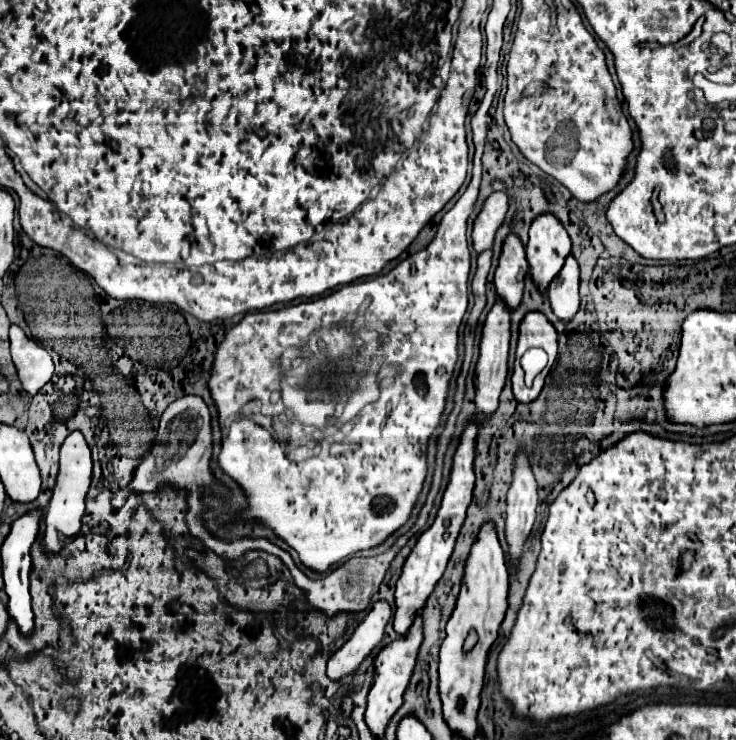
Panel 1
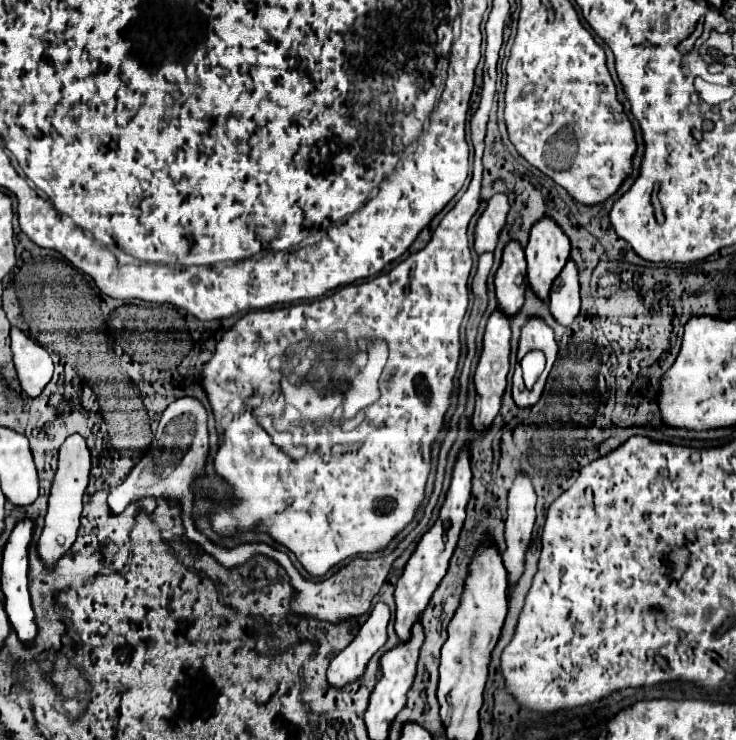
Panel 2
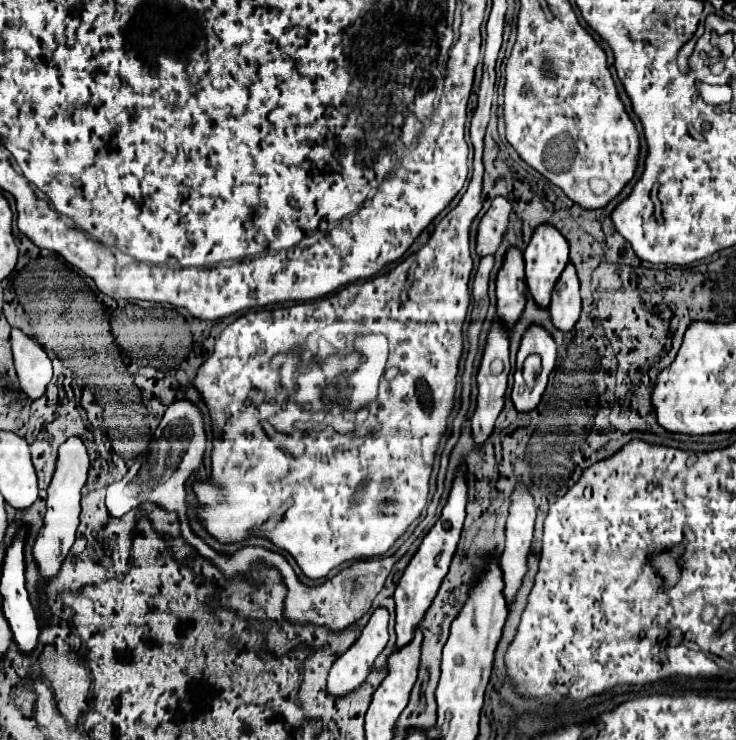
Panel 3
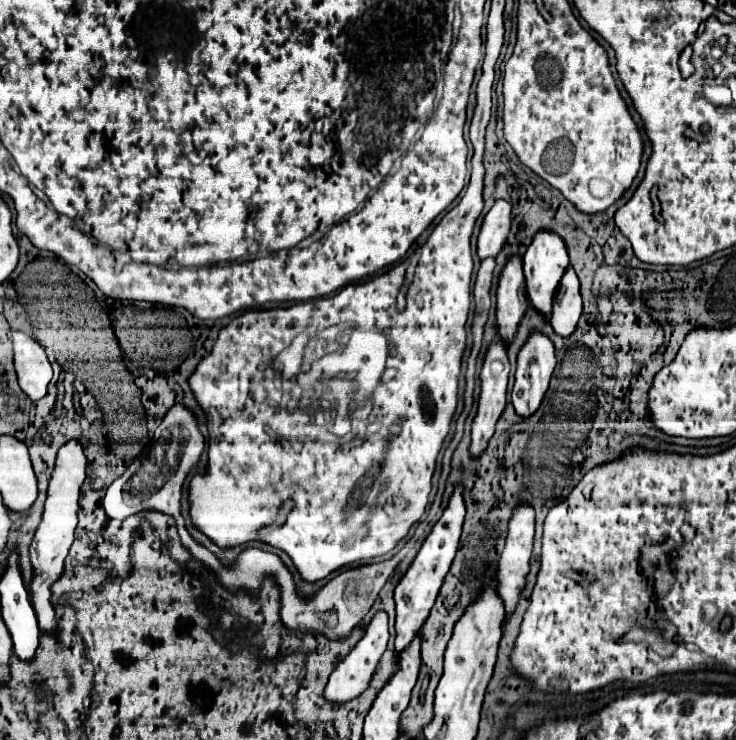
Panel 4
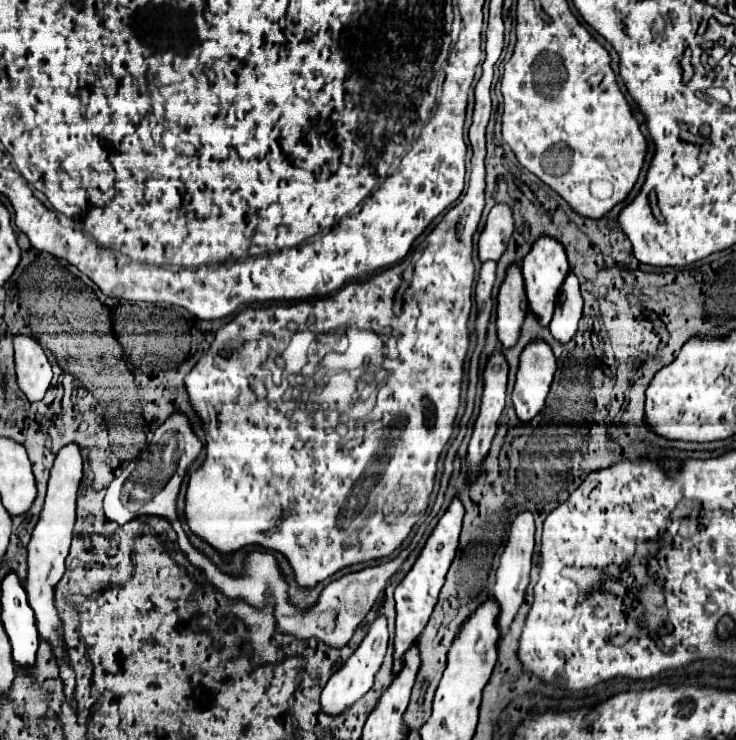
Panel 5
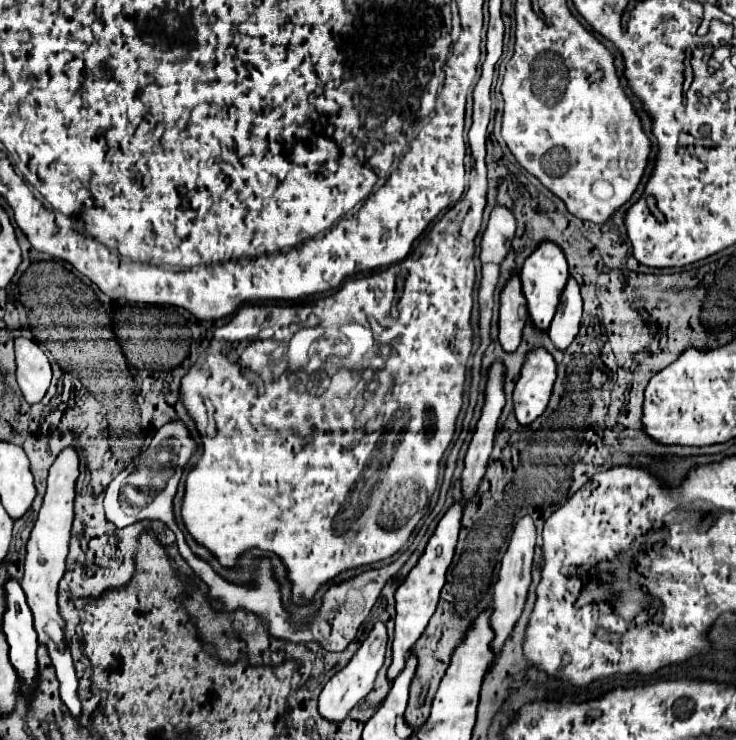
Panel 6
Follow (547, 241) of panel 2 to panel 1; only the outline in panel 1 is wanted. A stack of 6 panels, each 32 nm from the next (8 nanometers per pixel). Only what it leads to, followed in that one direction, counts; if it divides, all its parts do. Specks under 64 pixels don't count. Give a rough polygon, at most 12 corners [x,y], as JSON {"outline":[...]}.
{"outline":[[552,214],[532,222],[526,260],[542,294],[570,246]]}

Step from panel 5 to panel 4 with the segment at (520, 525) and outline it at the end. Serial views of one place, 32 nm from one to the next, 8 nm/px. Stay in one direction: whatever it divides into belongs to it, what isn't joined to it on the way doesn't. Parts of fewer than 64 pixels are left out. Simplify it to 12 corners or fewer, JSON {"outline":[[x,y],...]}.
{"outline":[[514,508],[498,564],[504,624],[530,572],[534,510]]}

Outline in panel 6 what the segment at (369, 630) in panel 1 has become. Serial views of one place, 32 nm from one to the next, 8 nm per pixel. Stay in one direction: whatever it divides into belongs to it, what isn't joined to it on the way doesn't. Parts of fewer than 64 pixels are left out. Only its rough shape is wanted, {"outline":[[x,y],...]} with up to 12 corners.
{"outline":[[376,624],[346,668],[320,692],[318,712],[344,722],[384,664],[386,628]]}

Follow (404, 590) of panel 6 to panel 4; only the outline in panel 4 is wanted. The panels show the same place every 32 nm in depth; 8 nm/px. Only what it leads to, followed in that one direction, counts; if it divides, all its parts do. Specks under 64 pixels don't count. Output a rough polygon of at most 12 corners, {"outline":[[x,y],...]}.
{"outline":[[462,488],[394,590],[396,654],[418,636],[458,550]]}

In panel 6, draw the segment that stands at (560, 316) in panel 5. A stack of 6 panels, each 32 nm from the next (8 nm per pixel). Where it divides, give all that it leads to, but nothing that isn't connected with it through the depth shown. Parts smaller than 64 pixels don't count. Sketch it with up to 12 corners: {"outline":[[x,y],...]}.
{"outline":[[570,278],[564,300],[548,328],[558,350],[566,350],[580,330],[580,288]]}

